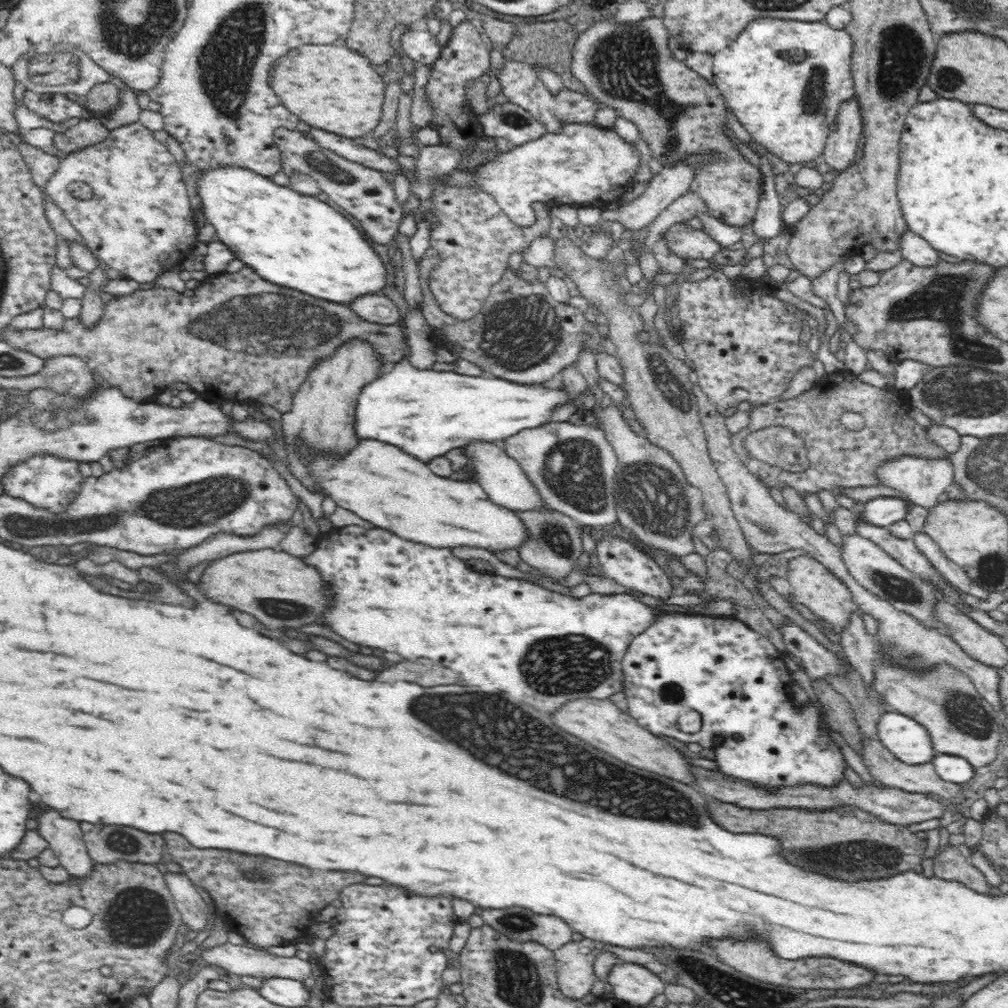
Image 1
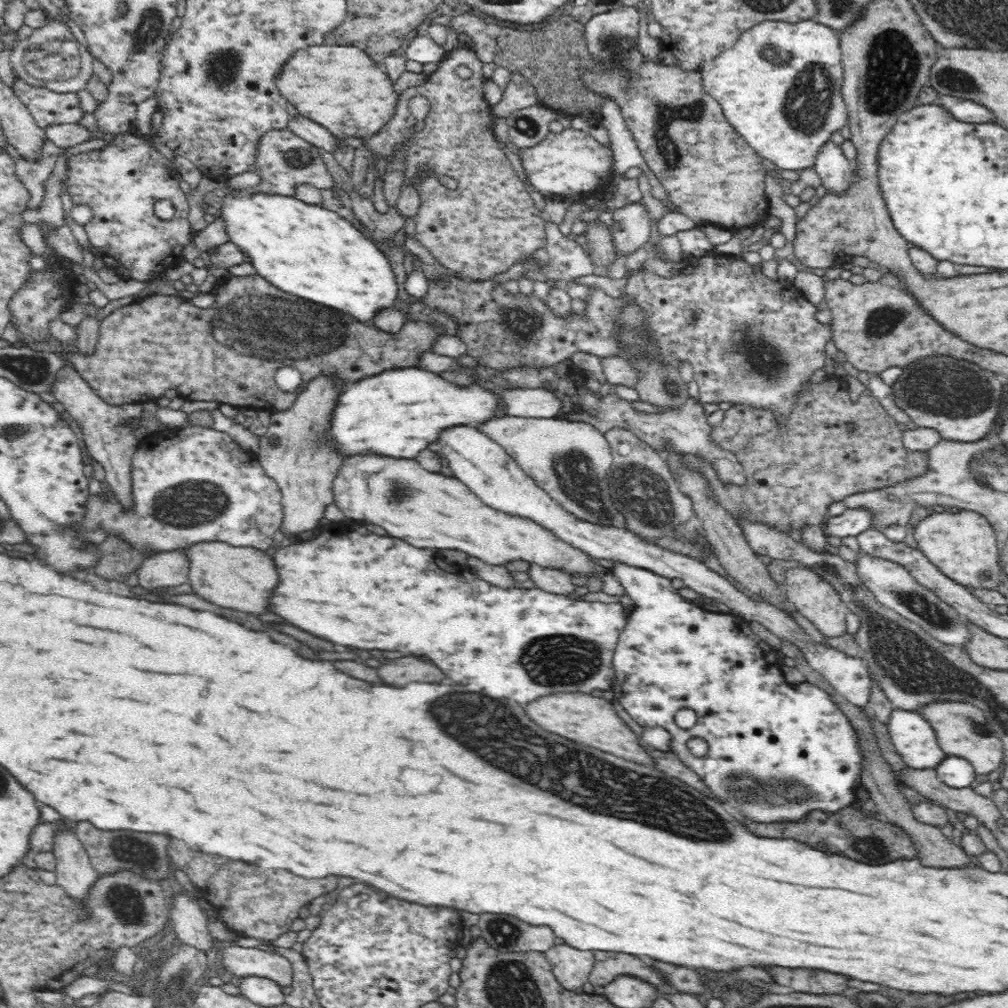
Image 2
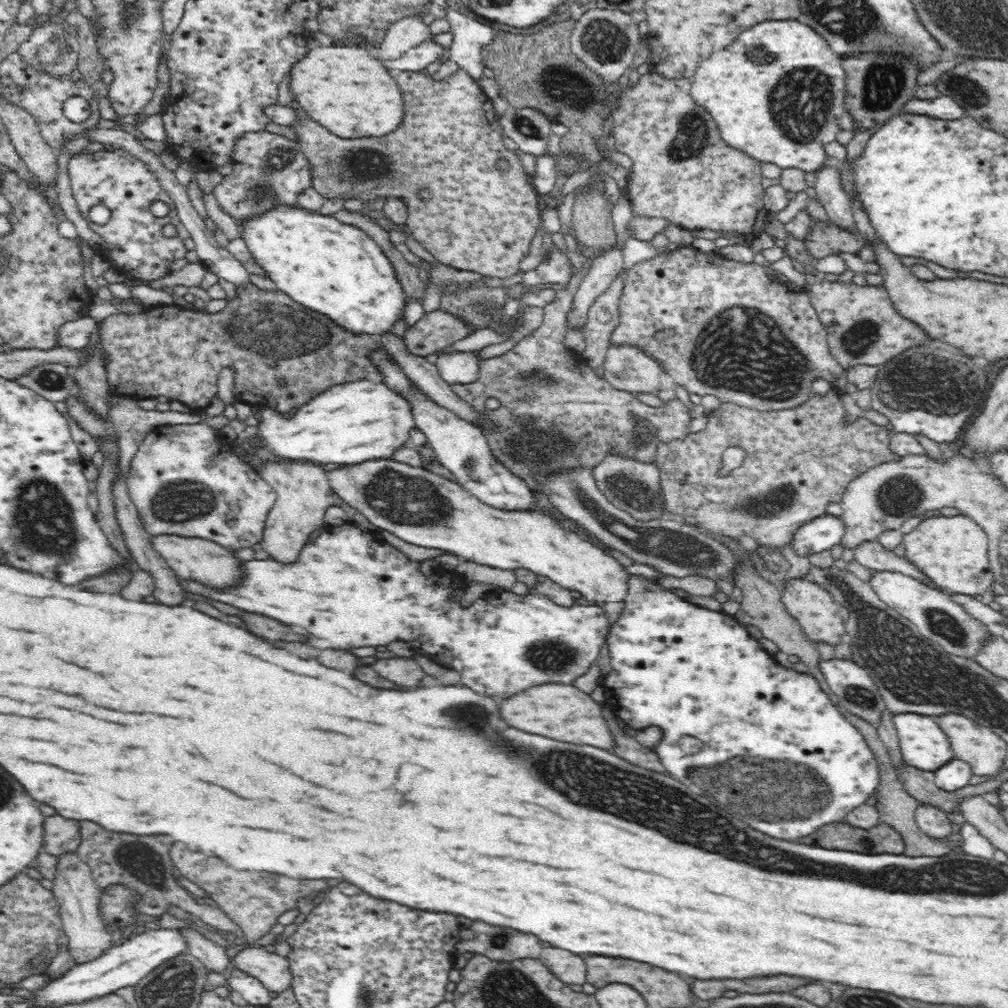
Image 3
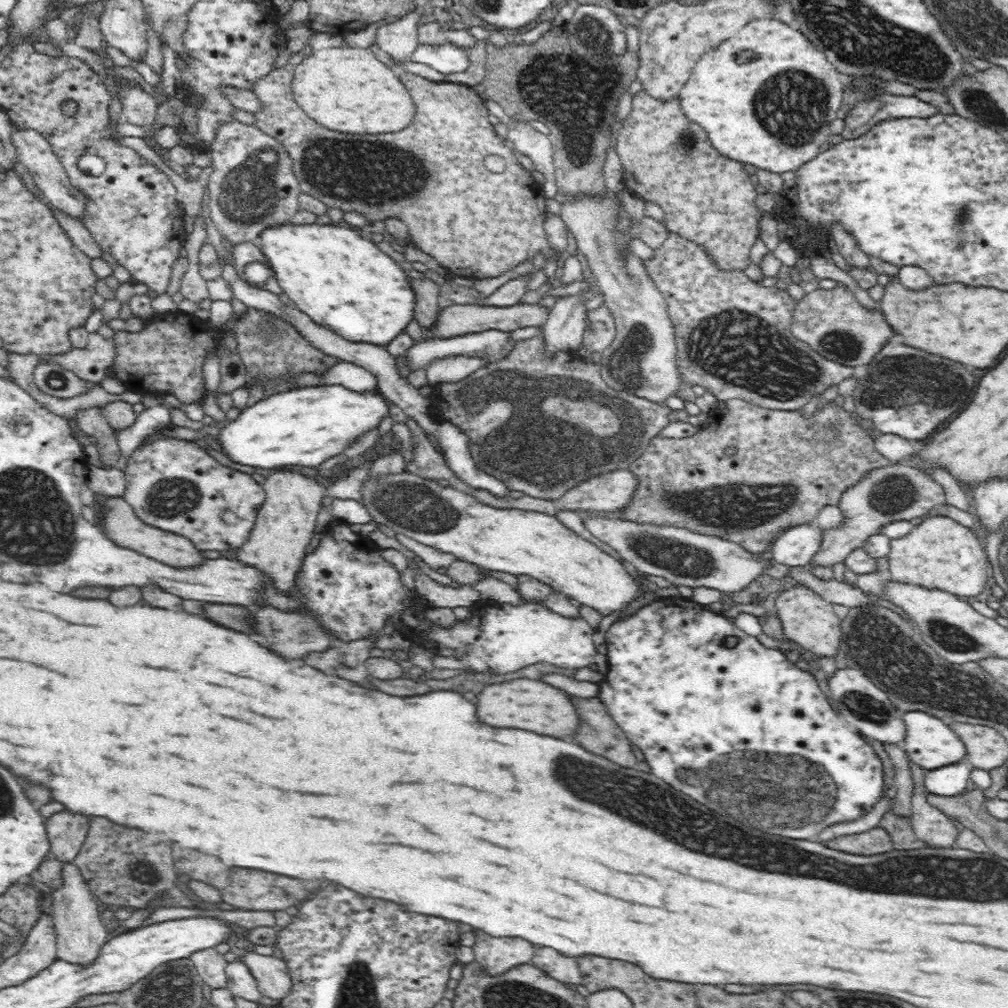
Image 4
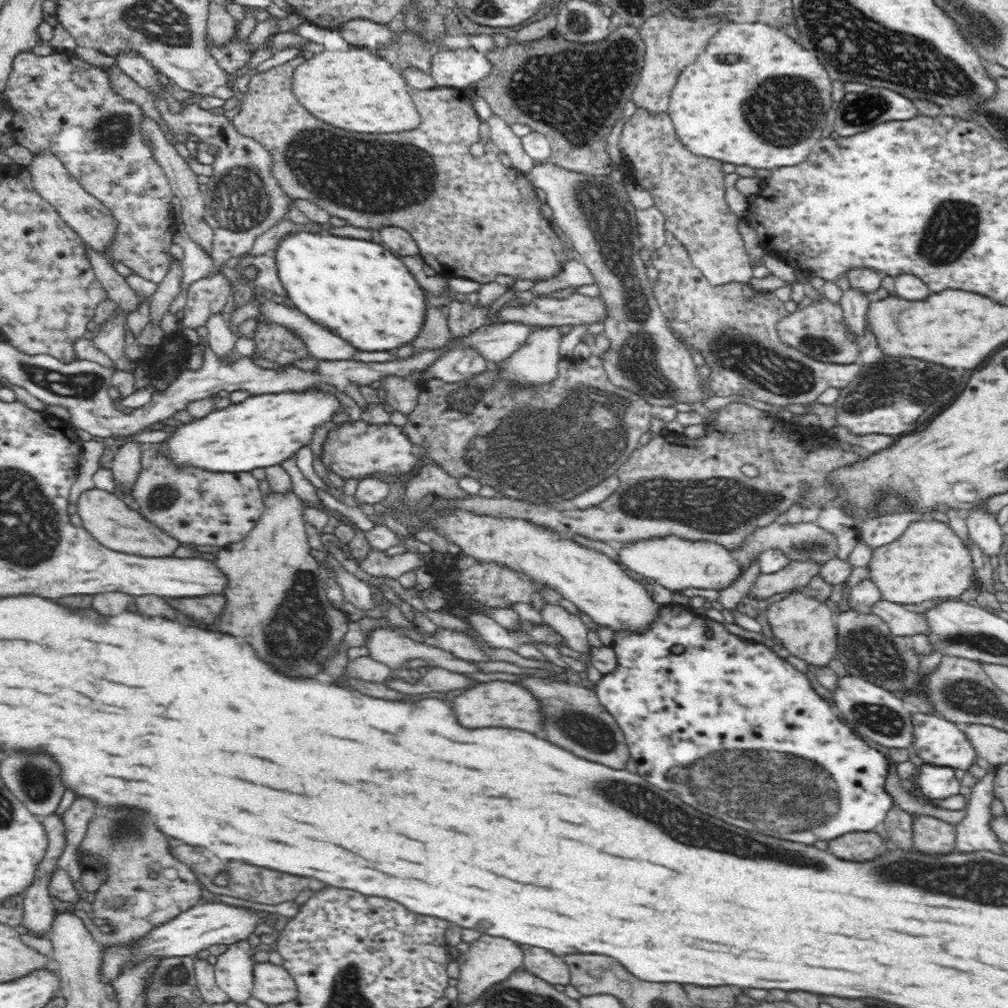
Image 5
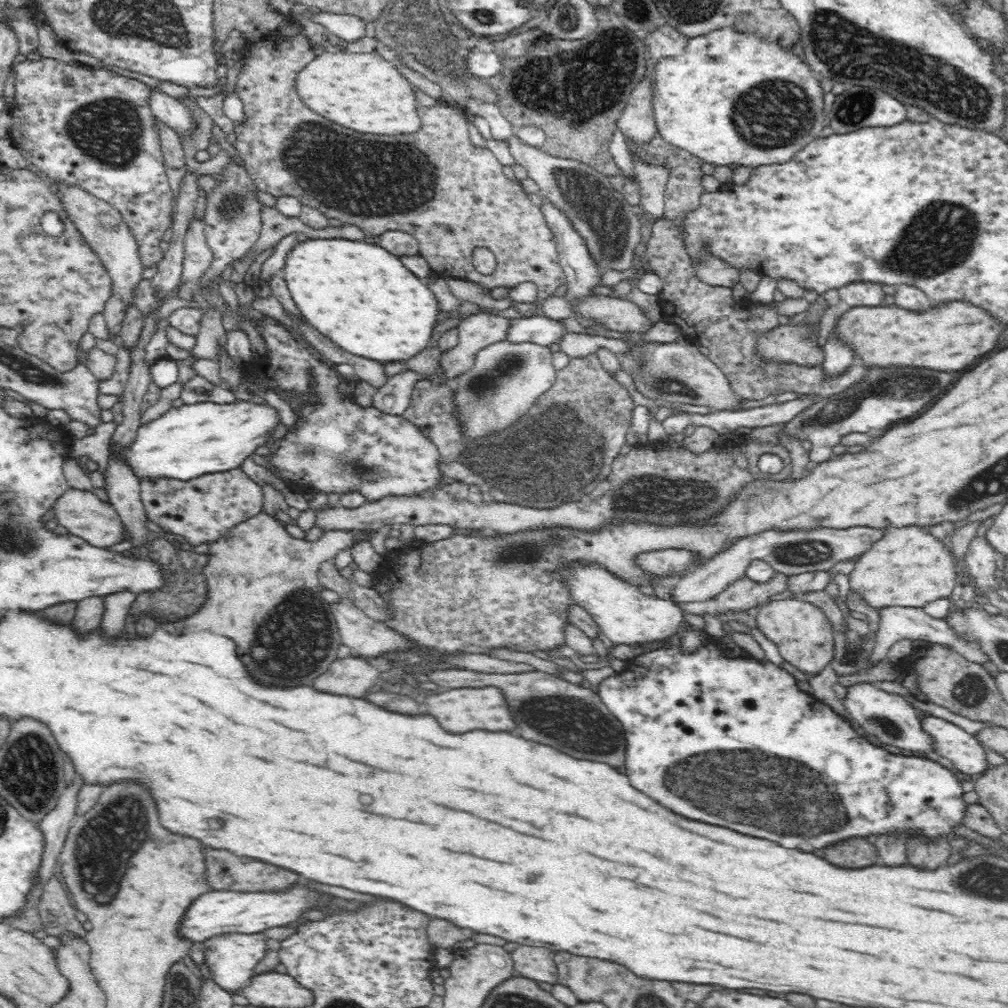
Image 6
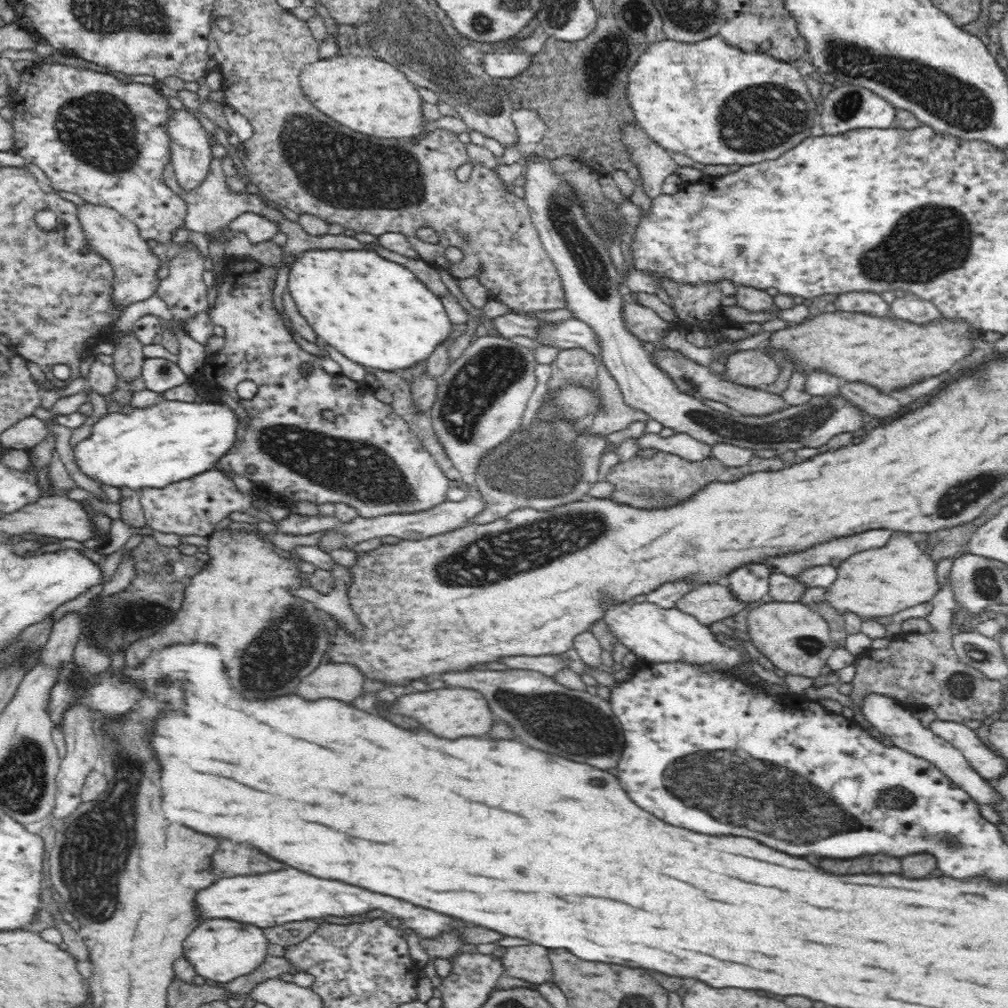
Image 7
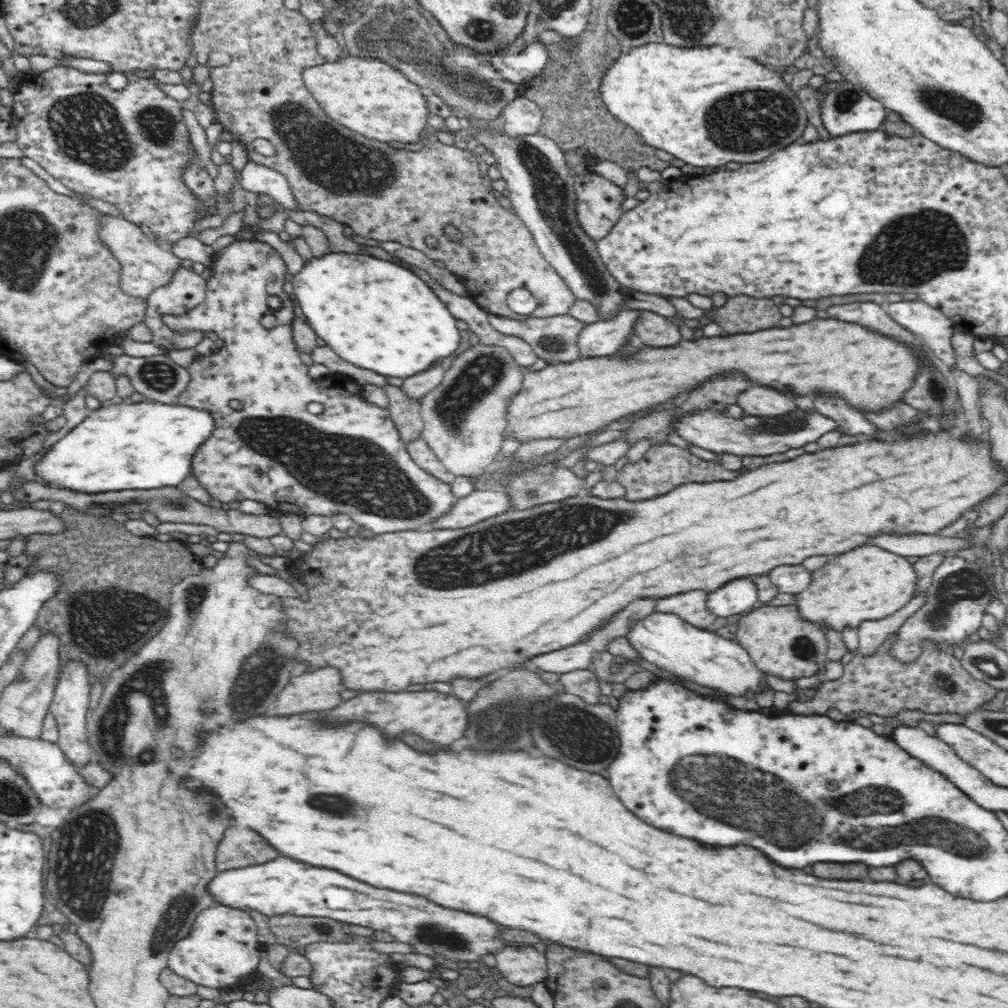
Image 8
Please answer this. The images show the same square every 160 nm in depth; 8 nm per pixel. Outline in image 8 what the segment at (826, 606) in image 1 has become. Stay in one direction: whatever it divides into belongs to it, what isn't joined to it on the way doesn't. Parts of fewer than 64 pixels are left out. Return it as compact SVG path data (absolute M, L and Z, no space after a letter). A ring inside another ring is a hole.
M763 605L744 616L738 624L735 641L742 646L763 673L770 673L780 679L792 681L798 678L814 676L827 658L828 640L825 631L816 623L800 618L798 607Z

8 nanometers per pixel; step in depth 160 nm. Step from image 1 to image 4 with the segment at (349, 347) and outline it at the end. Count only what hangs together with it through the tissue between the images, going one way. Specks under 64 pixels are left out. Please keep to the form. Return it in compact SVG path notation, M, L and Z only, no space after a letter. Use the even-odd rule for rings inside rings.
M288 468L272 471L261 484L265 490L265 501L257 512L254 528L248 540L238 549L237 560L255 565L273 578L275 586L282 592L292 592L296 574L314 536L316 518L322 510L326 488L317 480Z

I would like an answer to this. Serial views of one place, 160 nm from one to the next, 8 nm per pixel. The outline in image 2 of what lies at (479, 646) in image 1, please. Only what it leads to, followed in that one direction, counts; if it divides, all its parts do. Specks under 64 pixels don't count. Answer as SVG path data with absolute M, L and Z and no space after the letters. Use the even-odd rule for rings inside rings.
M358 522L344 534L322 532L316 540L280 547L273 559L281 581L270 600L272 610L290 624L334 644L366 651L400 650L414 656L426 656L442 668L446 680L464 686L472 682L490 698L508 698L518 704L552 694L552 690L584 694L594 690L612 691L616 682L613 652L616 652L620 634L632 616L632 612L625 612L620 601L575 600L538 587L500 588L482 582L465 566L448 564L436 549L419 549L388 534L380 536Z

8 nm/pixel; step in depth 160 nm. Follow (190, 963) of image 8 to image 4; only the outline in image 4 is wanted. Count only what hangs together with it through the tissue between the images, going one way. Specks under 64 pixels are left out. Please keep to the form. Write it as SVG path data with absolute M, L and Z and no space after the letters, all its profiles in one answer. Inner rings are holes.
M239 959L229 962L225 966L225 976L228 981L227 989L233 996L240 996L252 1002L258 1002L262 998L263 994L257 988L257 980L246 963Z

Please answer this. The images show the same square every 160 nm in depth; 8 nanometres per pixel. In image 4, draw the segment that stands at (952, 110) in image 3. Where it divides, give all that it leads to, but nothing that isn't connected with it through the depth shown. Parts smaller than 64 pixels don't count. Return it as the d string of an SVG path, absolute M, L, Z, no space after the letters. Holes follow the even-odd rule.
M885 94L873 99L859 101L846 116L842 137L856 140L883 120L895 118L928 118L941 113L938 106L917 97Z

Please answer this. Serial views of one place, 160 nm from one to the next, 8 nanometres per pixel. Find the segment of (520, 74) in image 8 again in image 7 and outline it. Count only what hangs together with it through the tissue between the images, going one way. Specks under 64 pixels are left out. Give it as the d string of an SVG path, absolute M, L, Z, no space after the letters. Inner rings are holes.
M496 48L494 54L482 54L480 65L492 78L512 78L523 73L530 64L530 55Z

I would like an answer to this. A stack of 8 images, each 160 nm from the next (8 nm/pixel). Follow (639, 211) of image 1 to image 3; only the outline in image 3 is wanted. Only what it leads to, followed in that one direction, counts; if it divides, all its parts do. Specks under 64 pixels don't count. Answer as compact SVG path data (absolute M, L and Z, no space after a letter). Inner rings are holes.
M617 243L598 256L587 270L573 296L572 310L567 314L569 328L582 326L587 321L588 308L624 270L623 248Z

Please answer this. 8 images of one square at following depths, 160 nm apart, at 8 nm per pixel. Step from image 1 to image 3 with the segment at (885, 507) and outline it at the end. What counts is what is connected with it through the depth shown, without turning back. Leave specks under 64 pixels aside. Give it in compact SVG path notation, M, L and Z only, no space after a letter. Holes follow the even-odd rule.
M826 514L803 524L794 533L791 542L794 550L804 556L820 550L830 550L834 544L841 542L844 530L843 518Z

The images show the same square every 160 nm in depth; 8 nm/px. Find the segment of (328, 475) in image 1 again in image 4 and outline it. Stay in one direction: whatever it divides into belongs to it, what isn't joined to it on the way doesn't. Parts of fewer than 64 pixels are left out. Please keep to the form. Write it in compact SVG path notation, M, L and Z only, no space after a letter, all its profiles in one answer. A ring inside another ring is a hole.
M408 470L396 474L380 474L376 478L368 476L366 480L362 480L360 497L369 515L396 534L407 536L442 552L448 552L457 559L477 564L486 570L514 575L524 574L535 578L551 586L553 590L569 598L575 598L580 605L602 612L604 617L632 602L632 598L638 592L635 579L626 571L621 561L580 537L558 521L555 515L532 510L494 508L482 504L475 495L460 492L451 486L440 485L438 480L422 478Z

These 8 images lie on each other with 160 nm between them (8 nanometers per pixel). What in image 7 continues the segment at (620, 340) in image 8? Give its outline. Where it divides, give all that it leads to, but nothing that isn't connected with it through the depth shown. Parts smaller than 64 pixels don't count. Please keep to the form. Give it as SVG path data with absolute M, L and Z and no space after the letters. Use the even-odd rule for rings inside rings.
M574 317L557 323L542 322L536 328L536 339L541 345L559 349L585 348L593 355L600 354L596 335L588 324Z

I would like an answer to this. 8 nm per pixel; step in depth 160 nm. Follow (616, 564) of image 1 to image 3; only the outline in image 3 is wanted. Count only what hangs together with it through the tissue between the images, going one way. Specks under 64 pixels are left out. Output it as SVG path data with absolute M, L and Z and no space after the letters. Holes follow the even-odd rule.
M641 575L628 576L628 592L623 601L626 604L624 612L618 618L618 622L612 625L607 640L612 670L600 681L604 689L605 704L630 728L638 730L648 726L659 726L664 731L664 740L660 742L660 746L656 746L656 755L660 757L665 773L680 780L692 794L706 794L709 799L714 800L716 806L730 814L738 814L742 822L768 836L798 842L800 838L812 836L822 826L842 821L850 810L864 804L866 798L875 792L879 782L878 761L863 735L838 711L839 708L828 699L826 691L822 690L811 675L798 674L794 670L782 668L772 660L774 656L758 648L758 640L746 631L747 626L741 625L733 616L724 612L714 612L696 606L666 589L658 580L650 580ZM682 736L698 738L702 742L702 750L692 756L682 752L678 746Z

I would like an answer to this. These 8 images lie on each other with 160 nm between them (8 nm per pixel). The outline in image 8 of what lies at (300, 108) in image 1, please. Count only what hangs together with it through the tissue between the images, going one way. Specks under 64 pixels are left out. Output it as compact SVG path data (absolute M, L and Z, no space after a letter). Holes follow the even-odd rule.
M348 56L342 58L338 62L326 62L320 66L312 66L304 70L304 84L308 87L310 94L318 101L320 108L336 122L344 124L346 128L366 136L366 138L374 138L380 142L418 142L421 139L422 130L429 128L427 124L427 116L429 110L426 98L420 92L420 88L412 82L408 82L404 78L402 72L394 70L392 66L374 60L374 58L356 58L356 56Z

